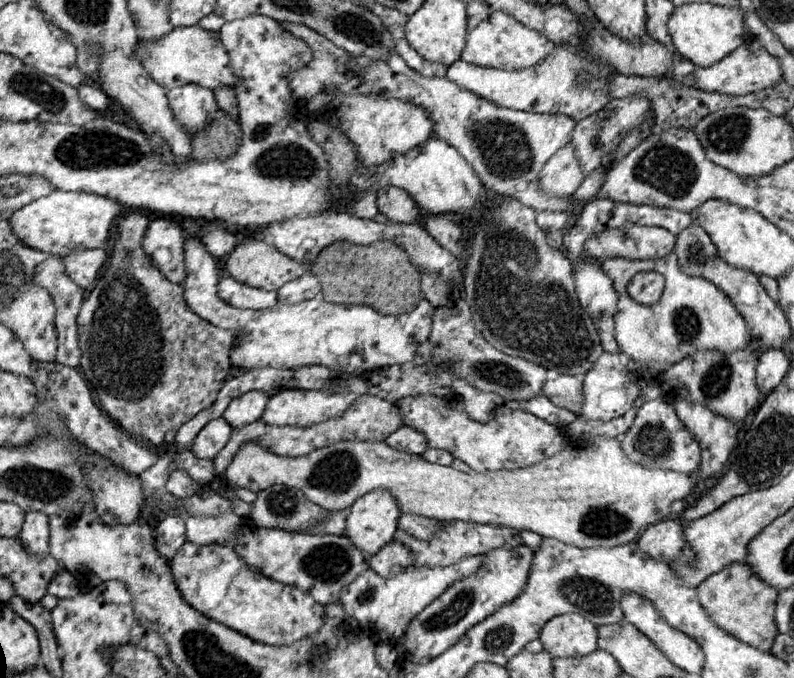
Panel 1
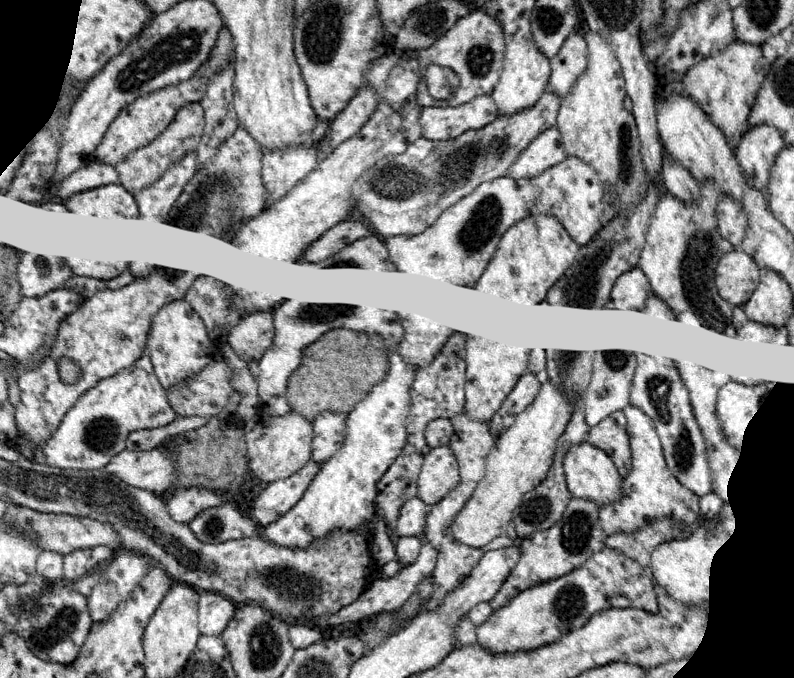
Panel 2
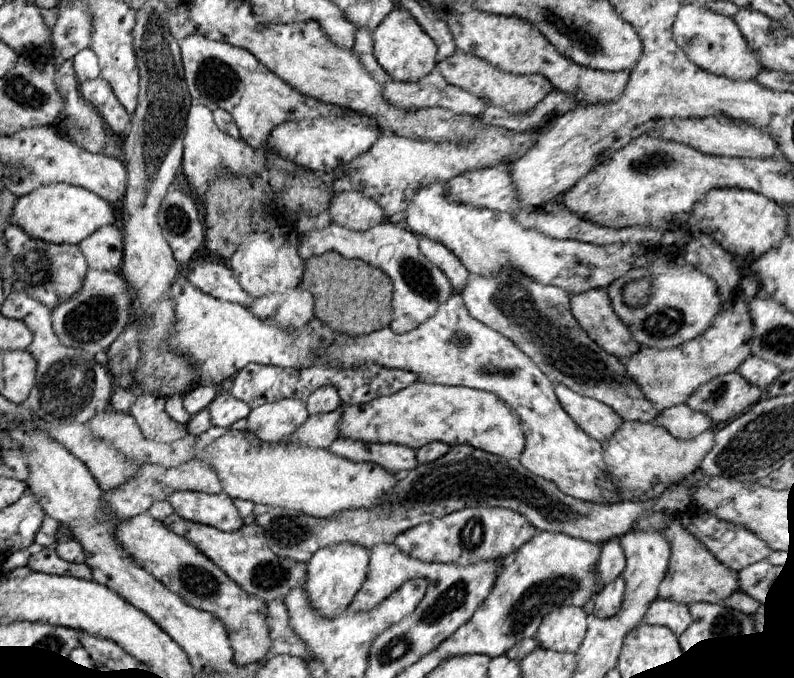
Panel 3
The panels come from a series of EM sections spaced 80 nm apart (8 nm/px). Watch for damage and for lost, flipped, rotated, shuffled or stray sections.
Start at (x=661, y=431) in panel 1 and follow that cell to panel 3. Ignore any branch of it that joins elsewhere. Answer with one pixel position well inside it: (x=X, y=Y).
(x=683, y=423)

